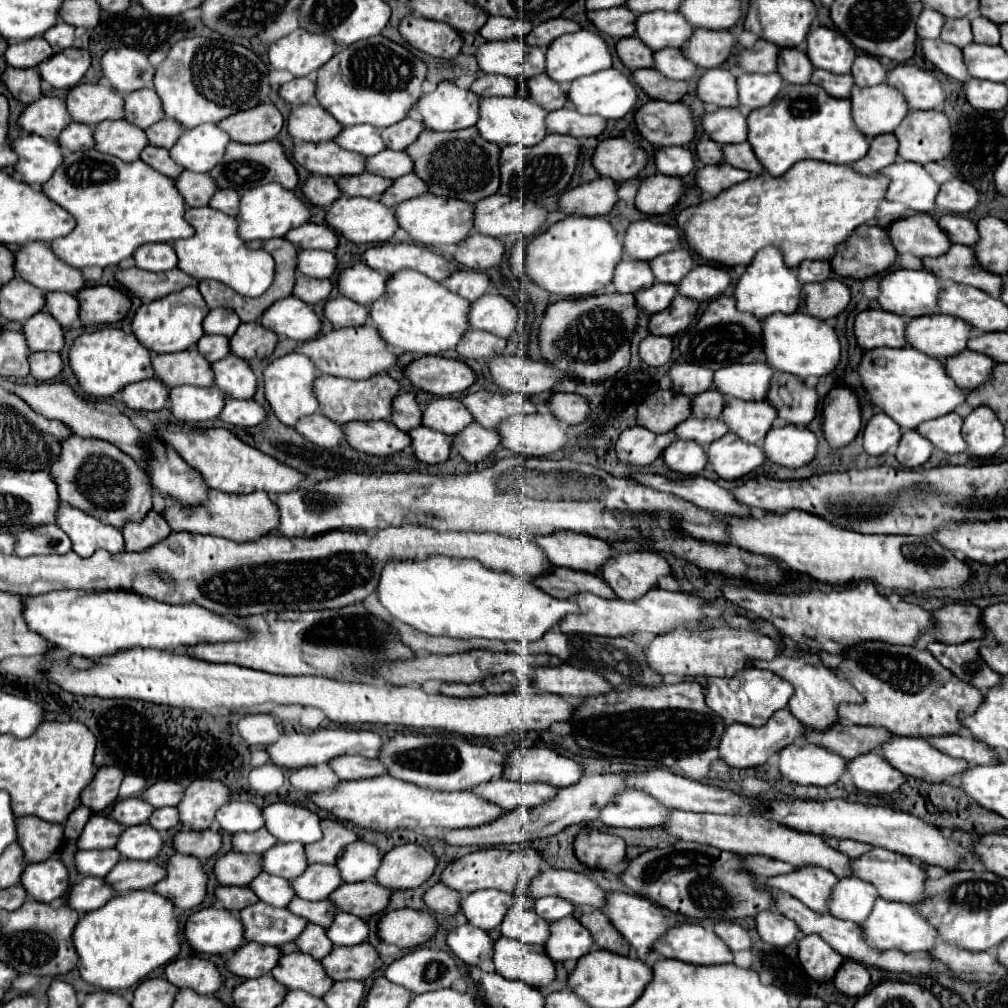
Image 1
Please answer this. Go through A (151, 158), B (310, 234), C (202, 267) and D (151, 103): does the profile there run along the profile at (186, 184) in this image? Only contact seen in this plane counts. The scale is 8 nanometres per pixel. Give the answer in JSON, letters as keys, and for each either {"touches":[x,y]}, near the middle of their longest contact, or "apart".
{"A":{"touches":[178,174]},"B":"apart","C":{"touches":[197,206]},"D":"apart"}

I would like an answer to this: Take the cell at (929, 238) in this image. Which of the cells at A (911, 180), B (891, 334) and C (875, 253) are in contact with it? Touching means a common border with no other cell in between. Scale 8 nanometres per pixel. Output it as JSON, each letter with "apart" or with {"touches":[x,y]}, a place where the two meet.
{"A":{"touches":[925,212]},"B":"apart","C":{"touches":[891,242]}}

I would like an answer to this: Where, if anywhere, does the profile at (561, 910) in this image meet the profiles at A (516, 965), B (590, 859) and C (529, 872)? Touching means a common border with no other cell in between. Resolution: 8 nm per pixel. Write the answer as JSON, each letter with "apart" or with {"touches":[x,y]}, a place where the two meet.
{"A":"apart","B":"apart","C":"apart"}

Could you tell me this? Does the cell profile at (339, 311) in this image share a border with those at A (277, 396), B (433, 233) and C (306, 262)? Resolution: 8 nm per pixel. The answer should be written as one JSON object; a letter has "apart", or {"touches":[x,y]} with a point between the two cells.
{"A":"apart","B":"apart","C":"apart"}

